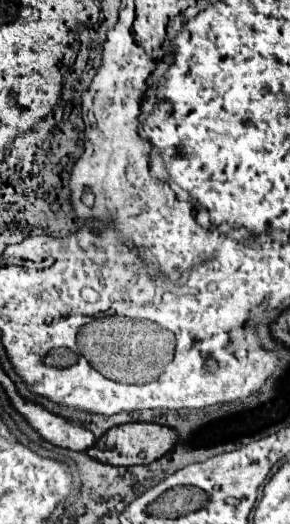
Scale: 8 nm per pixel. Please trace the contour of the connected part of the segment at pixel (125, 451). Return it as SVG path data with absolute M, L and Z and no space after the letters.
M122 424L116 428L110 428L102 438L96 440L92 448L88 448L88 454L100 462L112 464L112 466L136 466L136 464L152 464L156 458L168 454L176 446L176 430L170 426L160 426L160 424Z

